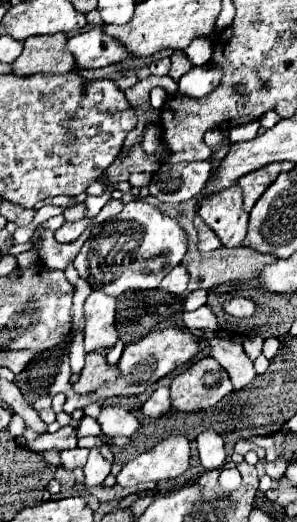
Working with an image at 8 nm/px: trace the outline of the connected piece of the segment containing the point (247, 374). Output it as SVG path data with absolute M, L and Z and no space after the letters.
M206 331L202 337L208 339L210 349L212 349L212 357L226 369L226 373L230 375L230 381L234 385L234 391L244 389L254 377L256 371L252 367L252 361L248 359L248 355L242 349L240 341L222 341L214 337L216 331Z

